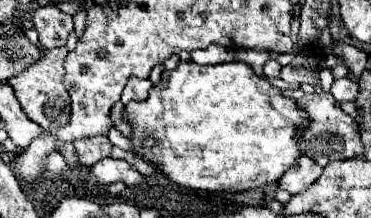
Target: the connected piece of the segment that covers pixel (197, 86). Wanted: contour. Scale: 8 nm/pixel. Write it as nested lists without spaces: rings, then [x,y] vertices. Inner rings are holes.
[[[181,61],[175,71],[163,71],[161,83],[151,89],[149,99],[125,105],[123,119],[131,125],[129,141],[139,157],[157,165],[167,179],[181,187],[213,193],[247,191],[277,183],[301,155],[297,149],[299,137],[295,137],[297,125],[307,125],[307,115],[291,99],[285,99],[265,77],[257,77],[249,65],[239,61],[221,65]],[[147,135],[155,139],[151,149],[145,145]]]

